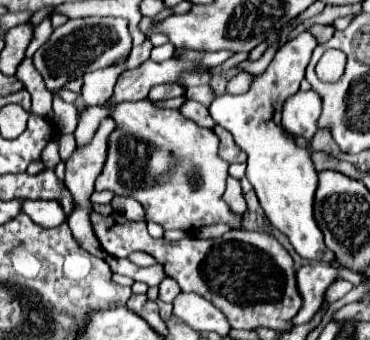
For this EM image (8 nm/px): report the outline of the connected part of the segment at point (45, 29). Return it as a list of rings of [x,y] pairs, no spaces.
[[[45,18],[35,30],[33,30],[33,38],[31,38],[31,42],[29,42],[29,46],[27,46],[27,52],[25,52],[25,56],[27,58],[31,58],[35,52],[37,52],[37,48],[41,48],[41,44],[47,40],[47,36],[53,32],[53,28],[51,28],[51,22],[49,22],[49,18]]]

